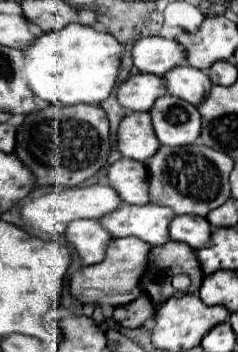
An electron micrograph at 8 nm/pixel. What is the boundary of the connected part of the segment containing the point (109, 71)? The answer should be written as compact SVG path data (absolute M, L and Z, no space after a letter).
M70 24L58 32L42 34L28 50L22 52L24 52L24 67L26 62L30 74L27 76L22 68L22 78L34 90L34 94L40 100L56 106L70 106L80 102L100 104L110 96L118 80L124 46L108 32L98 32L92 26Z

